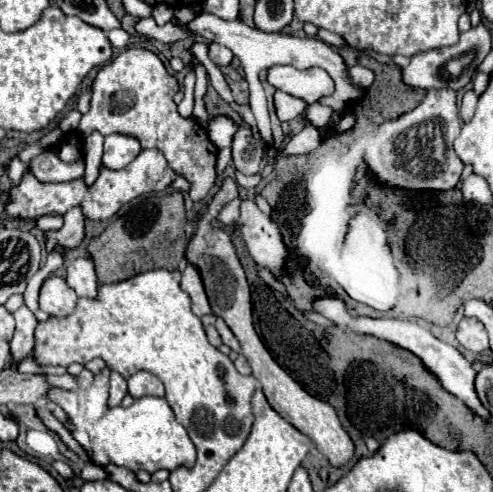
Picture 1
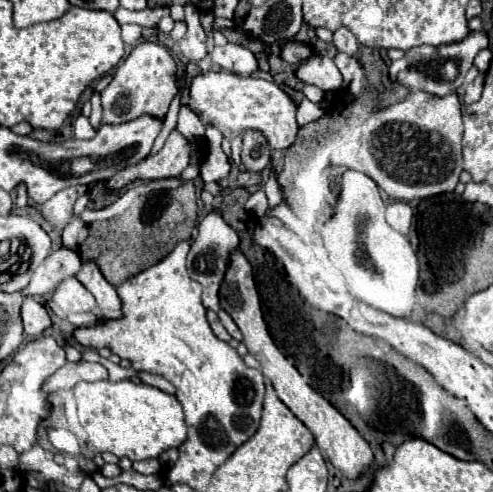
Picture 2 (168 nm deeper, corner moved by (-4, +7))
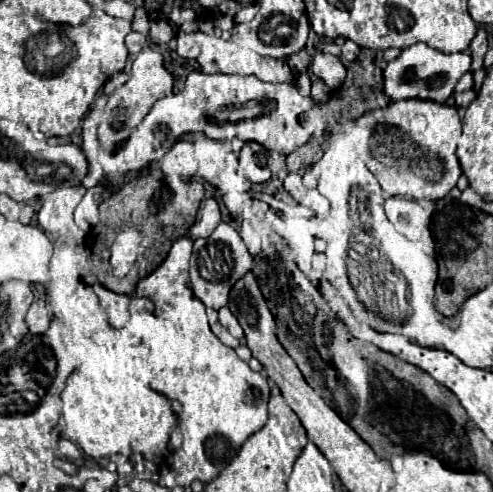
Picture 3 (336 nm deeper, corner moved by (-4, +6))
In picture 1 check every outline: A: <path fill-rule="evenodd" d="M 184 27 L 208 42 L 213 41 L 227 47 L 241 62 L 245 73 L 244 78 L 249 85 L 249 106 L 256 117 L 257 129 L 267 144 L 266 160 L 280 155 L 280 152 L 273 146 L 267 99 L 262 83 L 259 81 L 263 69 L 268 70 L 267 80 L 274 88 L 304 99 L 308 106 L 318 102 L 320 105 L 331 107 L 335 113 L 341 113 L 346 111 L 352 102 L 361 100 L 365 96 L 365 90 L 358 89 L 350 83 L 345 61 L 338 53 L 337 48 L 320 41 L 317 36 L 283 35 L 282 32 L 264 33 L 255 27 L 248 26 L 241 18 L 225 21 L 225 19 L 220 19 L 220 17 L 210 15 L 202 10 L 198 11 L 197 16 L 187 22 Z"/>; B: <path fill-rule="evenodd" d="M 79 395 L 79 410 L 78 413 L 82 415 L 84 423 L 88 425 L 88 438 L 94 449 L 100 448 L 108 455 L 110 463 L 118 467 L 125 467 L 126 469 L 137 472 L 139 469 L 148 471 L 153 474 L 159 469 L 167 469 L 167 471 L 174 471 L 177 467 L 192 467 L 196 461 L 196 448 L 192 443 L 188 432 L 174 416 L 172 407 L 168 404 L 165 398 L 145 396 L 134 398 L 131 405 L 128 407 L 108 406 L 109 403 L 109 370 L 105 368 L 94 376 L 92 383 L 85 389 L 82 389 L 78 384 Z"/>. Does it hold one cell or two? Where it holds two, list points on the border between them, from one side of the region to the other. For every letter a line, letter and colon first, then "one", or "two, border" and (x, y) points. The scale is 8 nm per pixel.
A: two, border (269, 70), (278, 64), (299, 69), (323, 68), (332, 79), (334, 89), (316, 101)
B: one

